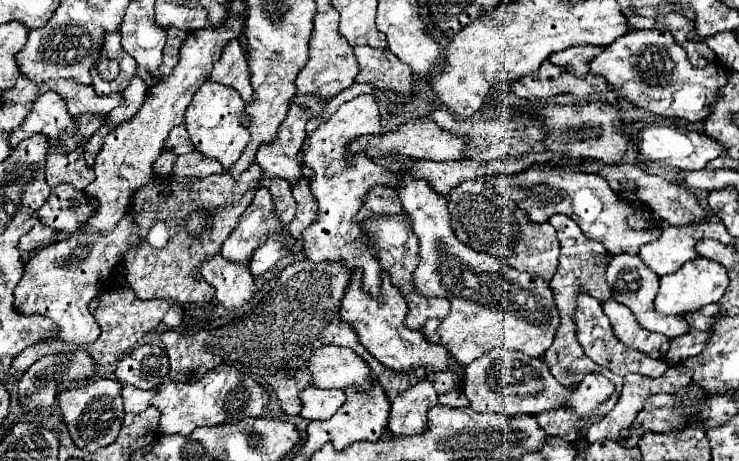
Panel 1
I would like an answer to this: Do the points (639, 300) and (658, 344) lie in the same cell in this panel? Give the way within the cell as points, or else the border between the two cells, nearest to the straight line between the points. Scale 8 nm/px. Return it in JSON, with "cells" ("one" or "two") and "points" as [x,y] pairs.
{"cells":"two","points":[[613,298],[630,309],[635,315],[637,322],[644,329],[667,335],[671,340]]}

